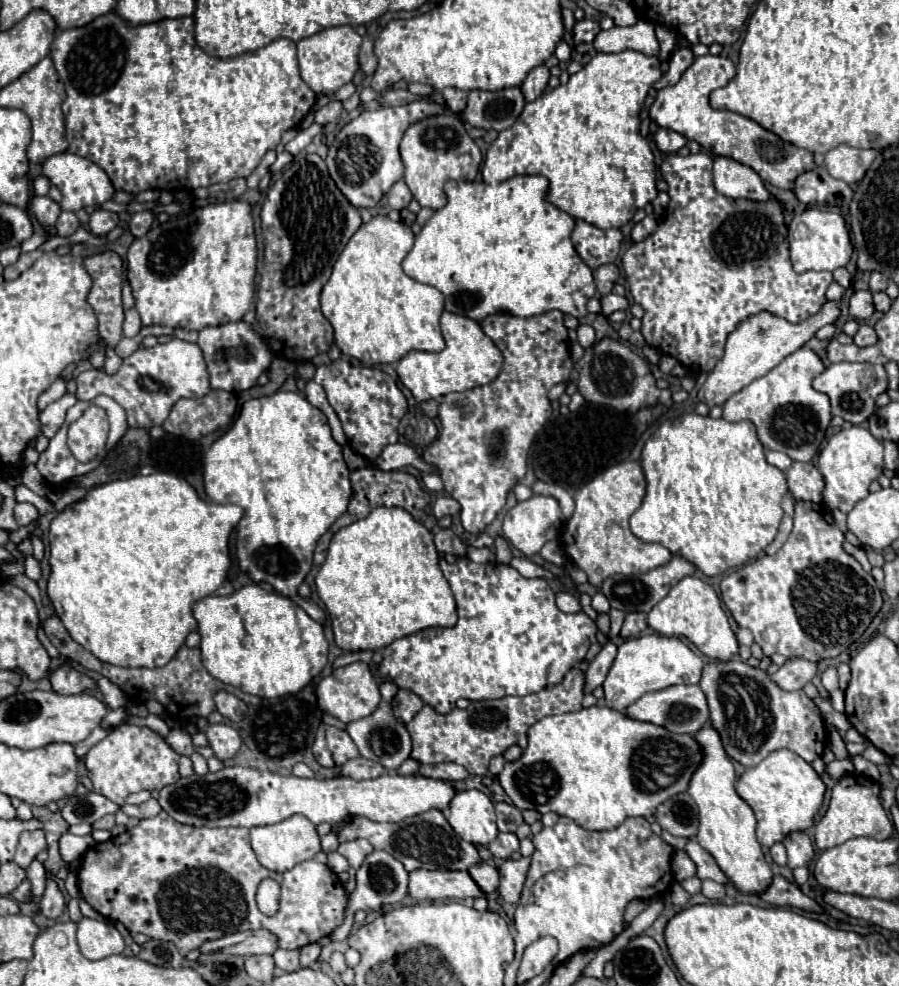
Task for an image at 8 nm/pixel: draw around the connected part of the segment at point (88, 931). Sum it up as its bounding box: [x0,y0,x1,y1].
[77,918,125,960]

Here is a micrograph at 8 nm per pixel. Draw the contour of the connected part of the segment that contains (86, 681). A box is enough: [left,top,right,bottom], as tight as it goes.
[51,664,95,694]

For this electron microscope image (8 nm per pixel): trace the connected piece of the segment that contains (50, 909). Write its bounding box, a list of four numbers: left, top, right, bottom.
[39,872,65,920]

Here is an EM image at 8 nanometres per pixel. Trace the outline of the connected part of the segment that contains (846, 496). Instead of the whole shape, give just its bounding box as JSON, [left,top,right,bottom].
[819,426,883,512]

